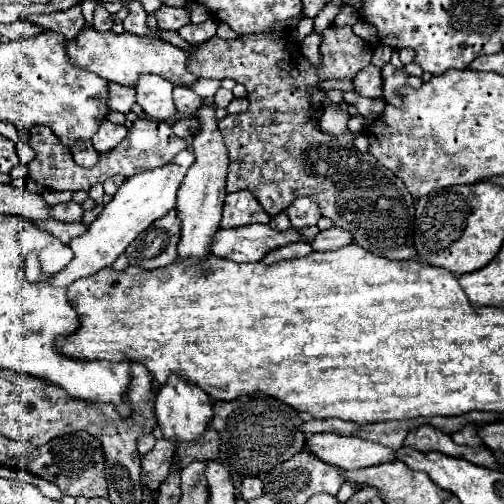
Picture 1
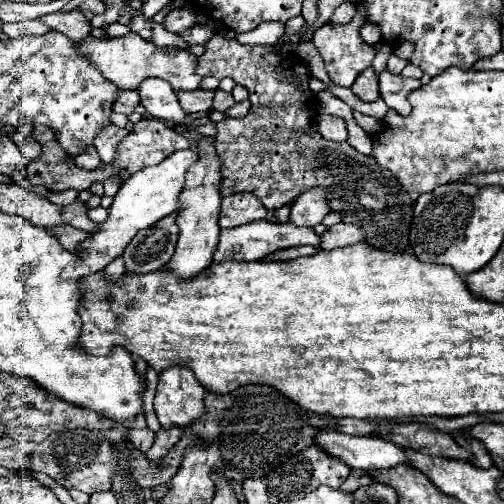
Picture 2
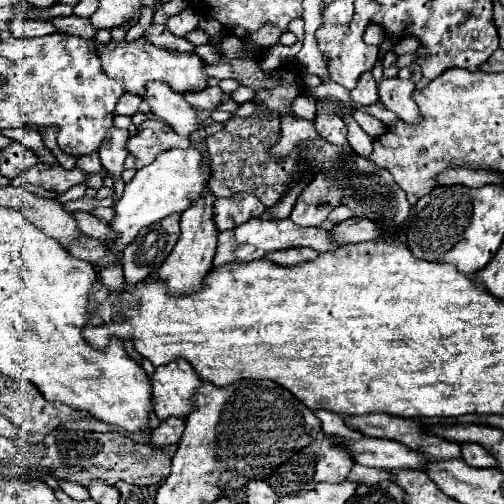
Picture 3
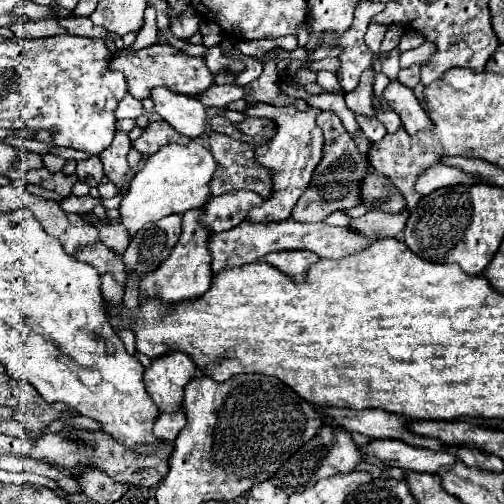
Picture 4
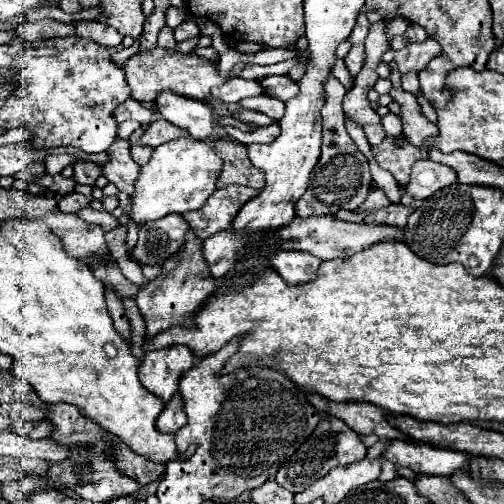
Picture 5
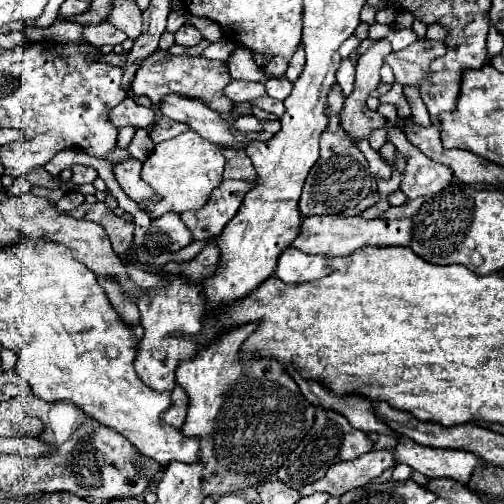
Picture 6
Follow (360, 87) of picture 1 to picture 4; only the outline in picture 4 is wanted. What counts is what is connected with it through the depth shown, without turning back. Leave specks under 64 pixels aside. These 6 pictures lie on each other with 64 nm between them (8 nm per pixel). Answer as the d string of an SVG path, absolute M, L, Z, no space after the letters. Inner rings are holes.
M366 70L362 76L360 76L360 84L356 90L344 94L346 98L346 104L348 108L354 112L354 114L366 114L366 116L374 116L374 106L372 106L372 96L374 96L374 70Z

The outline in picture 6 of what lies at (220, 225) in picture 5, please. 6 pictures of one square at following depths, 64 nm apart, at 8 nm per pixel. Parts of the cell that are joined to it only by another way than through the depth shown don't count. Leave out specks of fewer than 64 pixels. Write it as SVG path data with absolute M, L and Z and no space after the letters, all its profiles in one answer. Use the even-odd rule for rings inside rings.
M224 180L210 196L210 200L200 210L182 212L182 220L192 232L194 240L212 240L218 236L228 220L238 212L244 192L248 192L248 182L244 180Z

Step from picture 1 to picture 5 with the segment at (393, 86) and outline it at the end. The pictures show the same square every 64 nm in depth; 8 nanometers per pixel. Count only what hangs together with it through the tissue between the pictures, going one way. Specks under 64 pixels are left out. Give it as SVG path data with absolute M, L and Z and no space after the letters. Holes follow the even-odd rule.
M392 88L388 92L396 104L400 104L400 118L404 124L404 138L408 138L414 146L422 148L426 138L436 136L438 128L432 124L422 112L420 104L416 102L416 96L410 92L404 92L402 88Z

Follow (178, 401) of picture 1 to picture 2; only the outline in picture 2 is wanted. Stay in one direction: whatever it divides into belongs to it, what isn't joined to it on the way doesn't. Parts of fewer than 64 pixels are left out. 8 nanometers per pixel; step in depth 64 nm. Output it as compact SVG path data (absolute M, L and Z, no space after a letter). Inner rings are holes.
M172 366L160 374L154 410L162 428L190 428L204 416L206 390L188 368Z

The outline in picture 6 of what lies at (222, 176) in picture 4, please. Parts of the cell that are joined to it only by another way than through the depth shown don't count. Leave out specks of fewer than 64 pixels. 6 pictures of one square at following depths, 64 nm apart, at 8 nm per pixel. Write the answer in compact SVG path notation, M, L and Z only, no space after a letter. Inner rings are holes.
M222 148L226 166L224 166L224 180L244 180L256 184L256 170L248 160L244 148Z

